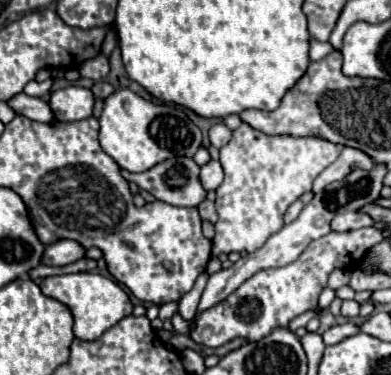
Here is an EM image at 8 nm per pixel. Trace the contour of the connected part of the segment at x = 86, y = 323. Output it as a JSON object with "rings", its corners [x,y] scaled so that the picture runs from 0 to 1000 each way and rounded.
{"rings":[[[240,725],[174,728],[174,733],[143,733],[118,739],[102,760],[107,781],[118,792],[133,792],[169,819],[179,819],[189,845],[189,893],[215,909],[251,904],[271,877],[297,867],[307,851],[338,840],[338,803],[322,787],[322,776],[286,744],[271,744]]]}

